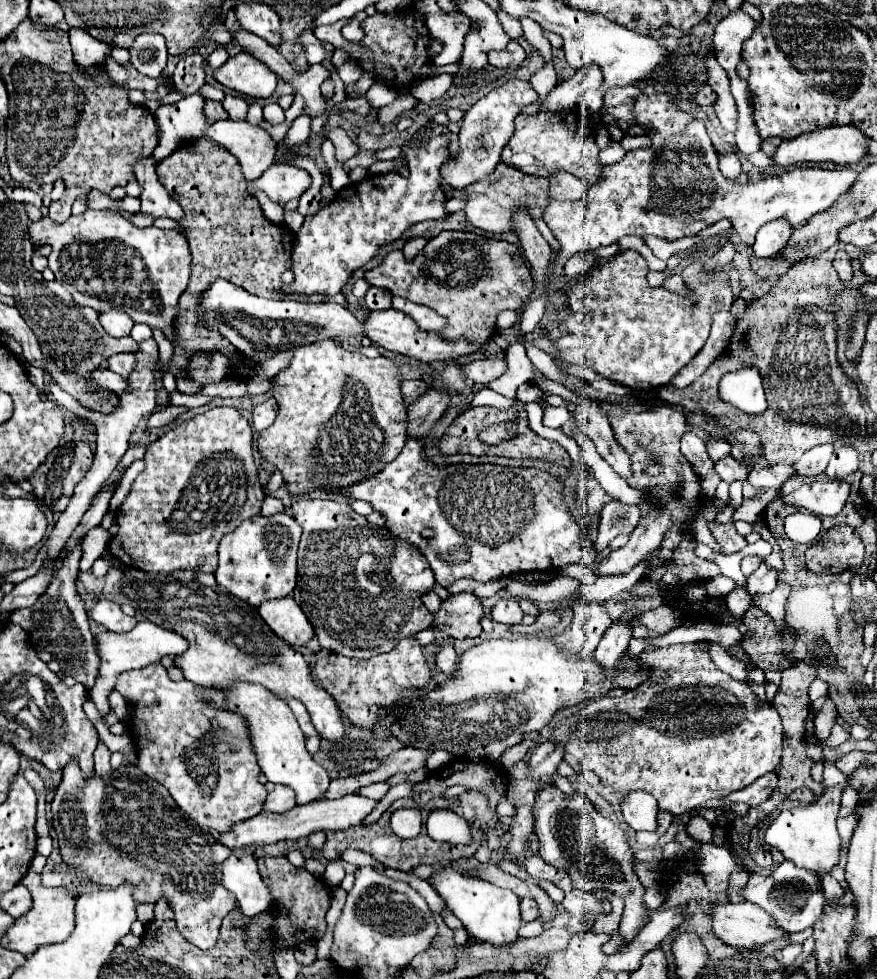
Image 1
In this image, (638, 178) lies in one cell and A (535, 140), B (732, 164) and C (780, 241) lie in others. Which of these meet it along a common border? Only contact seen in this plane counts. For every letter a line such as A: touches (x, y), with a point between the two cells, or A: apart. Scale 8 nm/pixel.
A: touches (598, 179)
B: touches (721, 172)
C: touches (767, 222)

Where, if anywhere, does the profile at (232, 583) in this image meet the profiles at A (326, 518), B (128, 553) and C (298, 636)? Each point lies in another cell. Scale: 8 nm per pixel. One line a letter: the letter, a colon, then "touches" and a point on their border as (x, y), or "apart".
A: touches (296, 551)
B: touches (228, 533)
C: touches (274, 599)

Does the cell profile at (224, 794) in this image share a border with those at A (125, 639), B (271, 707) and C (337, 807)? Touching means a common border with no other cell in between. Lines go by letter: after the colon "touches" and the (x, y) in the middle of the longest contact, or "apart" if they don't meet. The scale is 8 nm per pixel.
A: touches (131, 669)
B: touches (236, 714)
C: touches (238, 823)

